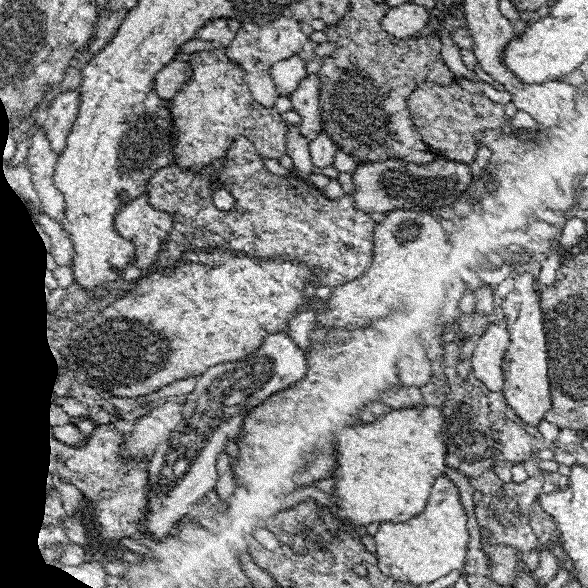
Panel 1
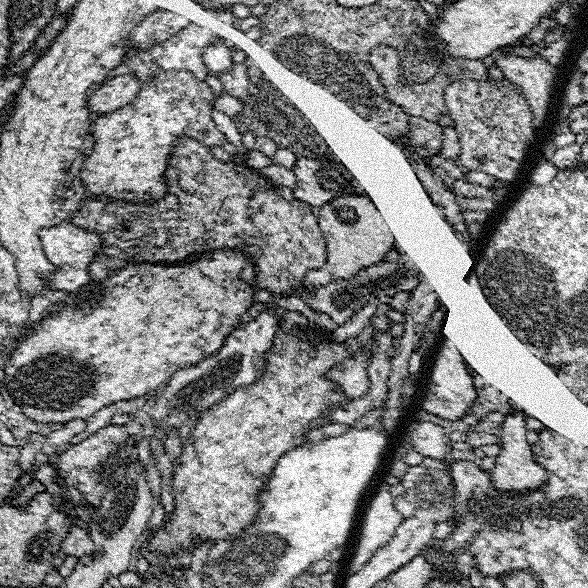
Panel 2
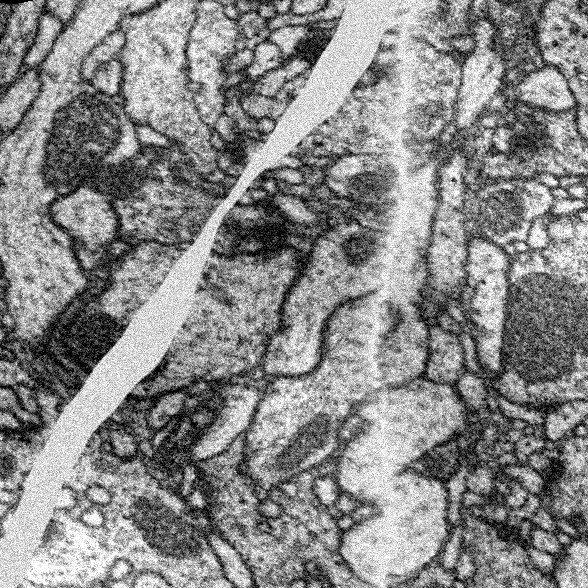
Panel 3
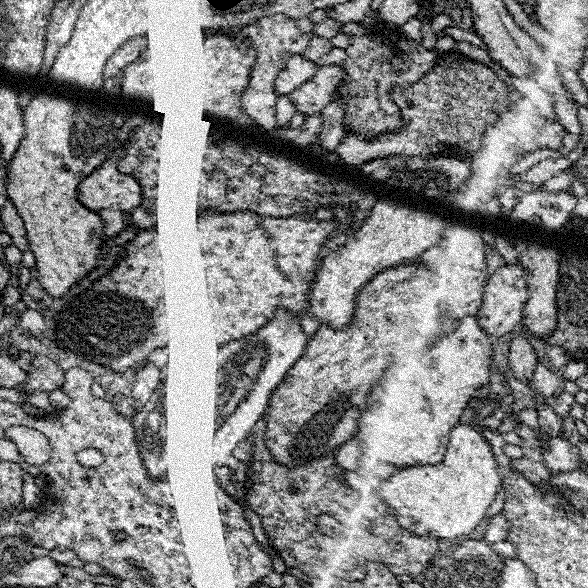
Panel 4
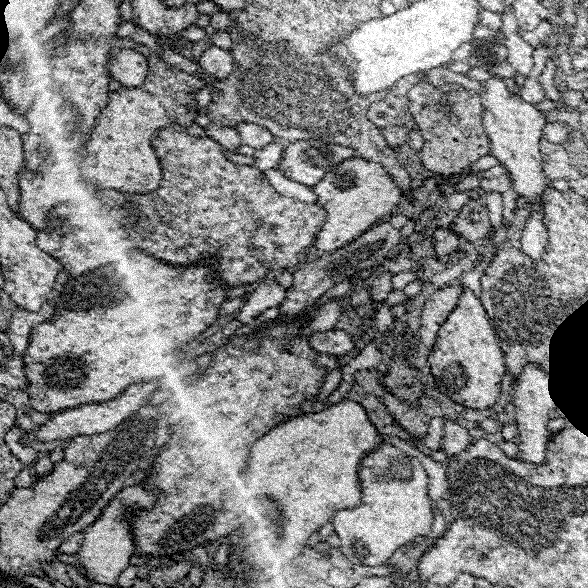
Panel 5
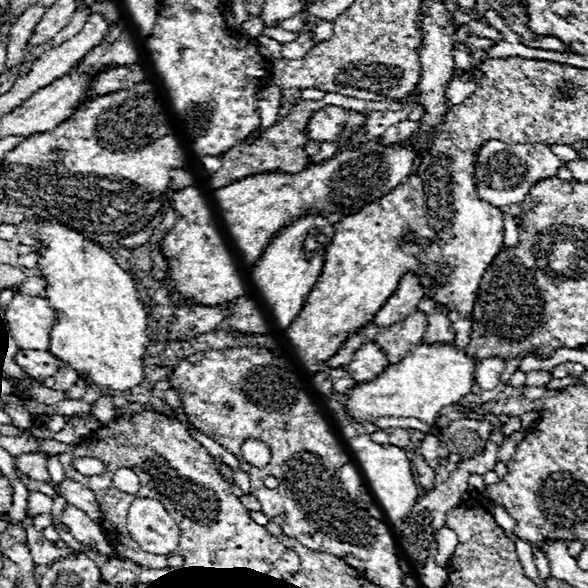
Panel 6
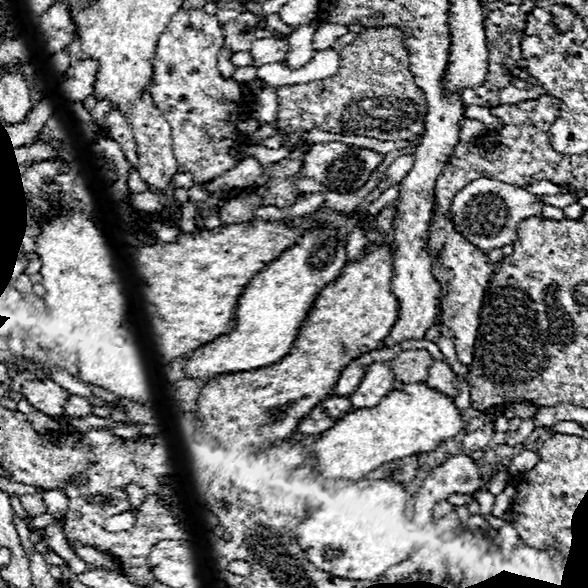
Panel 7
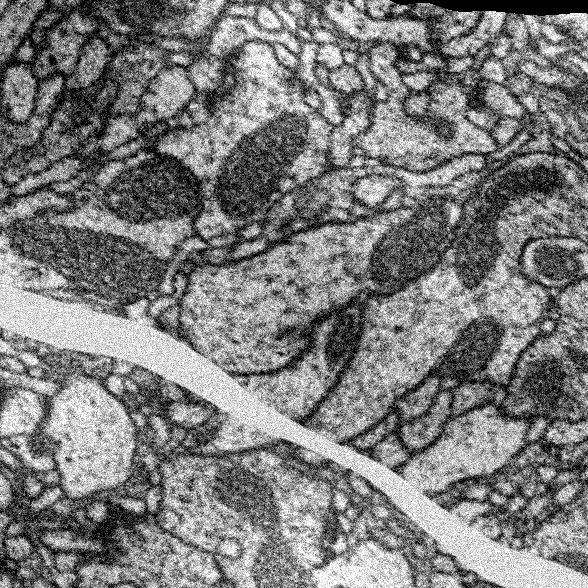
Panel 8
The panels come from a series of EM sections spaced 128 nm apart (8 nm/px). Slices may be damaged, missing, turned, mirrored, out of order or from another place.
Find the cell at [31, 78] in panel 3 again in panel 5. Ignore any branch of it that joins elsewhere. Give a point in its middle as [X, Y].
[4, 158]

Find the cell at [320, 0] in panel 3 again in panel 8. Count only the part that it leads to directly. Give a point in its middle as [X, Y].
[329, 56]

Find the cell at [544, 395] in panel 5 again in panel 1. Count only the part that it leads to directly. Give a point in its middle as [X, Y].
[580, 510]

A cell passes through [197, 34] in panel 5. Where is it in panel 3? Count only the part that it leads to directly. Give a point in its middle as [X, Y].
[242, 60]

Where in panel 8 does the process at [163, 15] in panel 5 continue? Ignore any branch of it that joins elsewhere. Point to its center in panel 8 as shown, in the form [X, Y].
[262, 138]

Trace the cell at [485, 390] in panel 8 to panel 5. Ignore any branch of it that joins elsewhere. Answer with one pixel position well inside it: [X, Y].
[455, 438]

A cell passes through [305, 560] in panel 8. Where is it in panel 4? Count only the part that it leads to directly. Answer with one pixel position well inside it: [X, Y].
[289, 520]

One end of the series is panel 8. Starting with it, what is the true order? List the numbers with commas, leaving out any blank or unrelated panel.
8, 6, 7, 3, 4, 1, 2, 5

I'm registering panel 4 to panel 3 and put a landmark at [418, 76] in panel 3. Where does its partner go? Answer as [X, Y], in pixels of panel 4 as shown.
[466, 89]

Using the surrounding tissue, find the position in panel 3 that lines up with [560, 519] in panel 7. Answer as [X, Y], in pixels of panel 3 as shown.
[587, 522]

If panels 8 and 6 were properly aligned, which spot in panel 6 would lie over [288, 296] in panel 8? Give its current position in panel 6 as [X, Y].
[246, 232]

